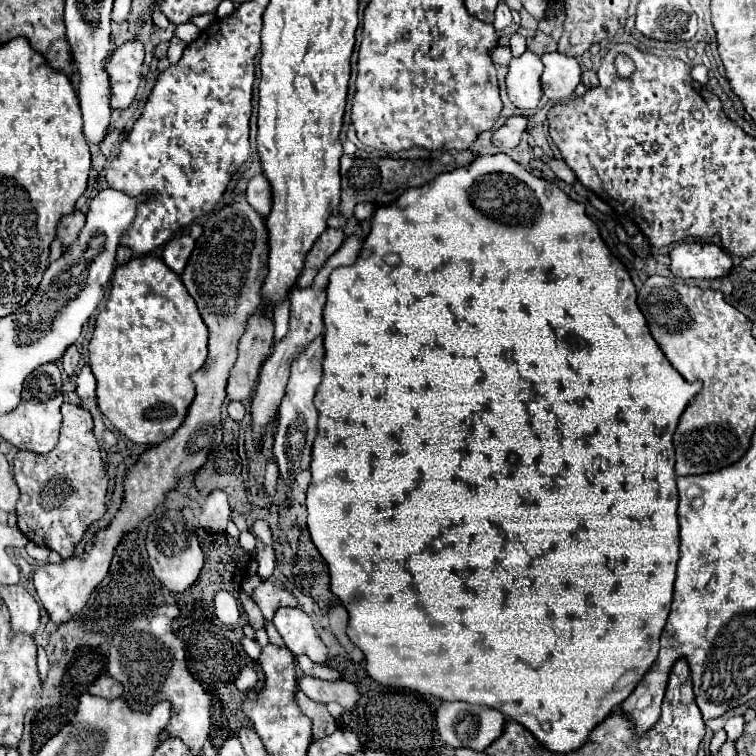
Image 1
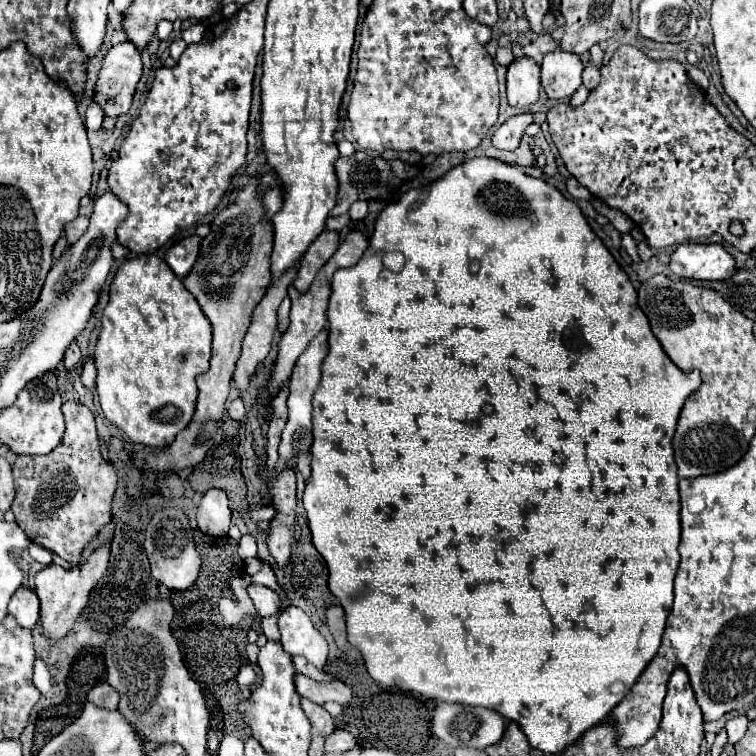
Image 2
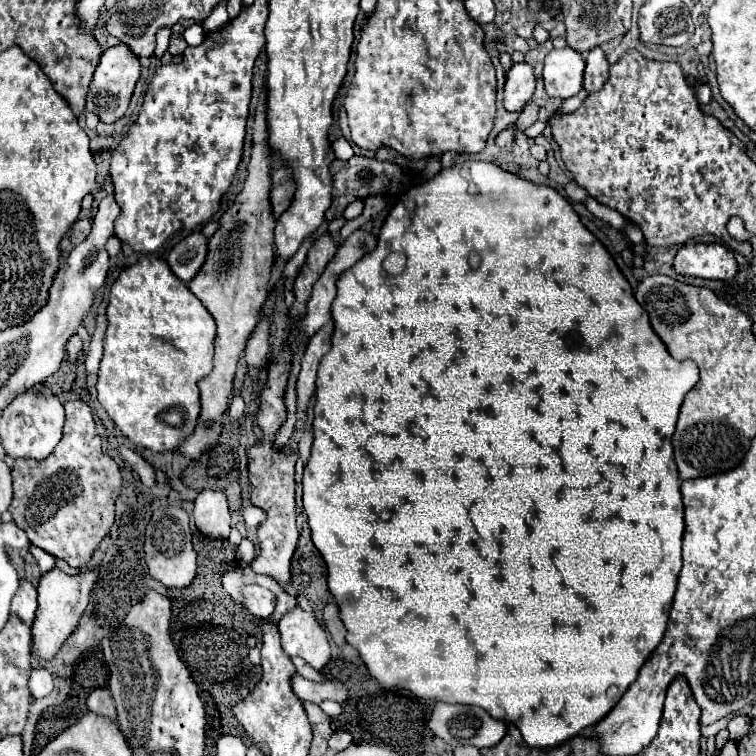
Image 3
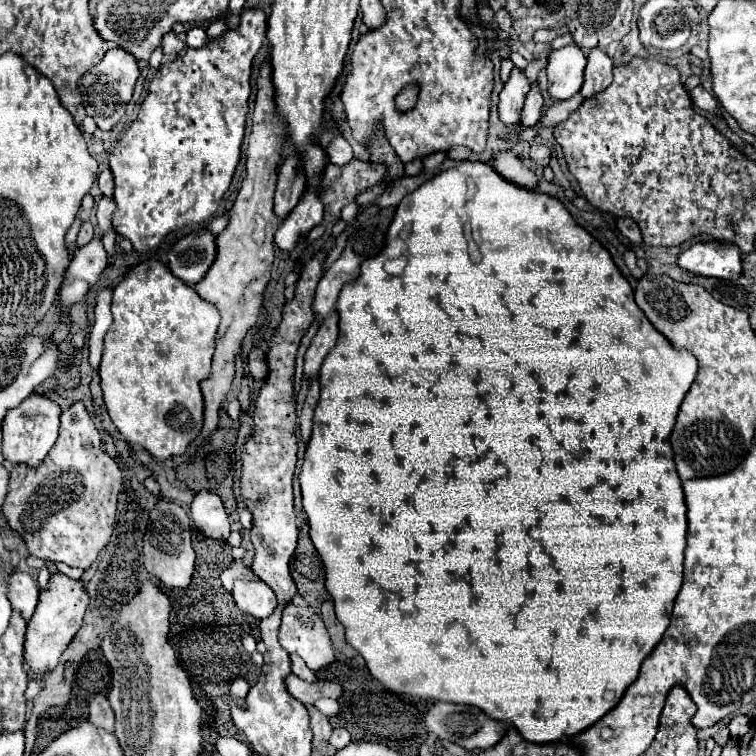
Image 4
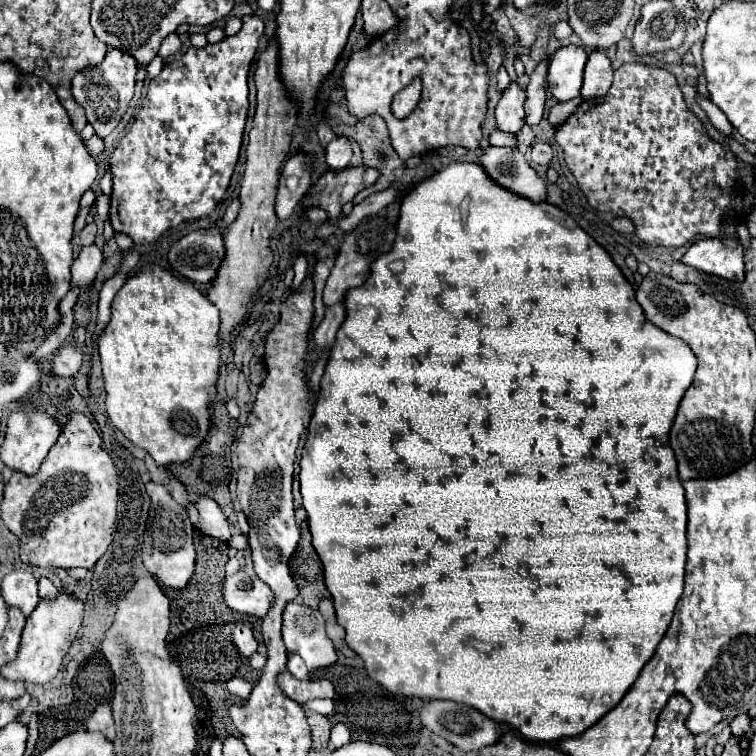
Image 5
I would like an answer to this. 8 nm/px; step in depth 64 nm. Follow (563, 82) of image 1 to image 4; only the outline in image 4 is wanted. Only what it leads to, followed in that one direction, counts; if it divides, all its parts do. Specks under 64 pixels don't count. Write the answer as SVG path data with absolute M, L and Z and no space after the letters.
M570 44L560 50L552 50L546 66L548 94L556 100L568 100L580 92L584 66L586 56L578 46Z

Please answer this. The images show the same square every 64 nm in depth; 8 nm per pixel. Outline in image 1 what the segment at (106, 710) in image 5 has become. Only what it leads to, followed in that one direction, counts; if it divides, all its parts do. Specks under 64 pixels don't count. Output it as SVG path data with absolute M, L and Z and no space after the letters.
M102 672L98 676L98 680L88 688L92 694L96 696L104 696L104 698L116 698L122 694L122 686L120 682L114 682L114 678L108 672Z

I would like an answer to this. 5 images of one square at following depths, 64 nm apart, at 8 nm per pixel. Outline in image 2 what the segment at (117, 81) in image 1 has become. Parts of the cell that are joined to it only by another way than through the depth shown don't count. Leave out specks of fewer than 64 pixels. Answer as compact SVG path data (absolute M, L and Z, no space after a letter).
M122 42L106 52L96 82L96 102L104 108L106 116L128 112L140 76L140 50L132 42Z

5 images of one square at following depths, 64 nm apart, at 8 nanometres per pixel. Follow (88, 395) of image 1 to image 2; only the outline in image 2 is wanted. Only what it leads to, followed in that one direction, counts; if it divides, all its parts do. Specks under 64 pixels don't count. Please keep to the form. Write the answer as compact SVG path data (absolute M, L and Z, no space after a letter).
M92 358L86 360L86 364L82 368L82 374L80 374L80 380L82 380L84 388L88 388L88 390L94 388L94 384L96 384L96 366L94 366Z

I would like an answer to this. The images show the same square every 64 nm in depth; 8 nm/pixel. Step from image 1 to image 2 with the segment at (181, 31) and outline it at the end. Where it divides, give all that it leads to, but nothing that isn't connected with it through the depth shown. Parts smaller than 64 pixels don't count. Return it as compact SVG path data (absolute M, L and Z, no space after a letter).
M196 24L196 26L184 28L184 30L182 30L182 40L184 40L186 44L200 42L200 40L202 40L202 32L204 32L204 24Z

